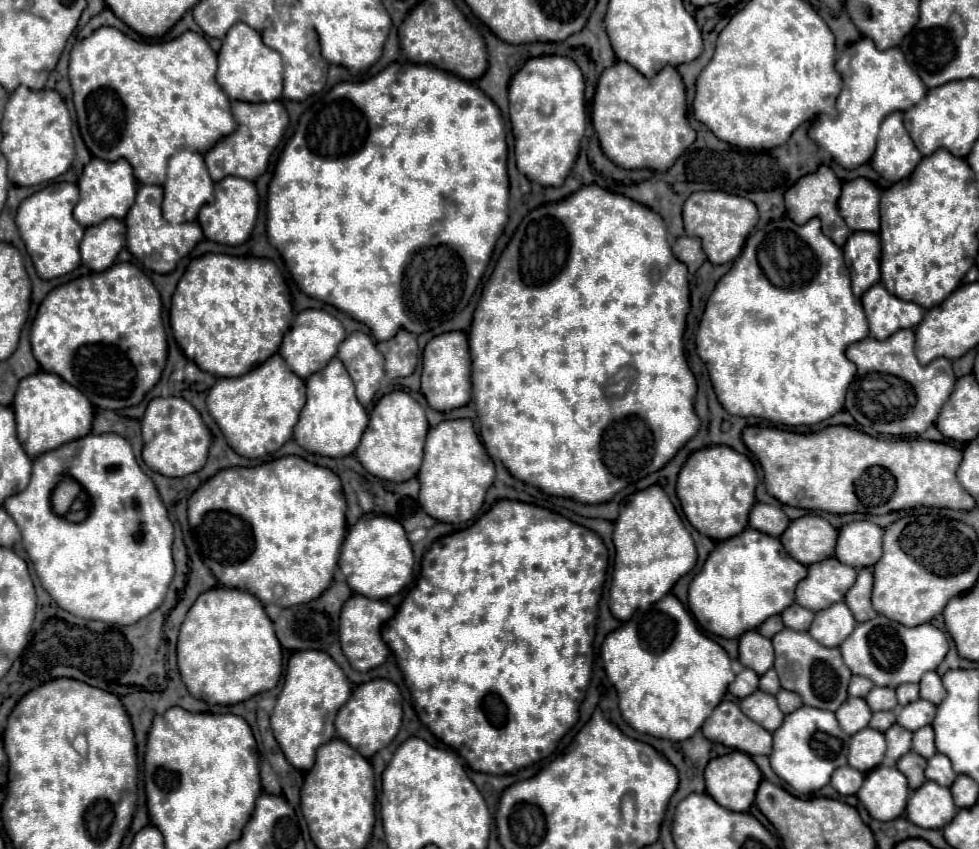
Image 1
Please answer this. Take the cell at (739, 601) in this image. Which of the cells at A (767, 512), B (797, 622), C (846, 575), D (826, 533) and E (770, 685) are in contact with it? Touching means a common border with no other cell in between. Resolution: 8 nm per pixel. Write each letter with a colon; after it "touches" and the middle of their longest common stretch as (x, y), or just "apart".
A: touches (762, 531)
B: touches (786, 608)
C: touches (798, 582)
D: touches (790, 554)
E: apart

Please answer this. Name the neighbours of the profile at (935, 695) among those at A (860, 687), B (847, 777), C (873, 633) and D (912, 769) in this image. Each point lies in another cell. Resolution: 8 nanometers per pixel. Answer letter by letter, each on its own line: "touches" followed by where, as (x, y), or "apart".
A: apart
B: apart
C: touches (925, 672)
D: apart

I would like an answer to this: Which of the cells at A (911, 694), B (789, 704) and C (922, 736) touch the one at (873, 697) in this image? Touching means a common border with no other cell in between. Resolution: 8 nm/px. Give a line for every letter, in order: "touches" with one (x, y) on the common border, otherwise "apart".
A: touches (896, 698)
B: apart
C: apart

